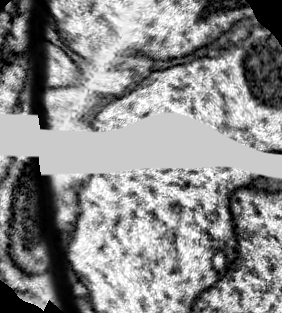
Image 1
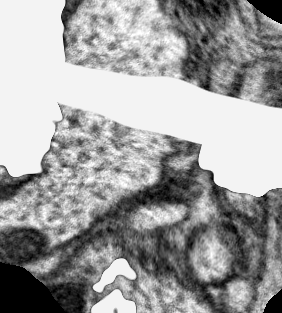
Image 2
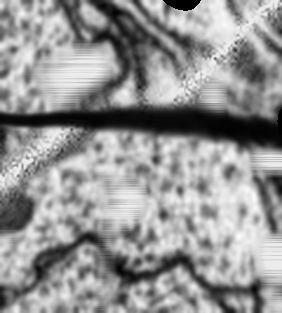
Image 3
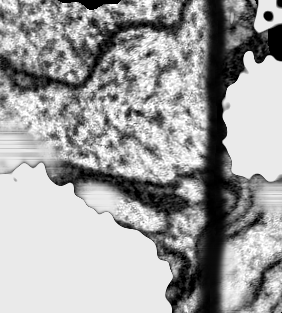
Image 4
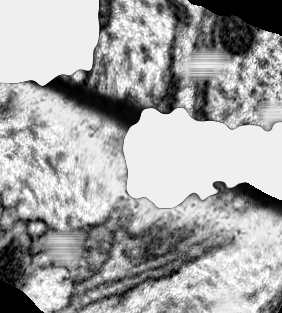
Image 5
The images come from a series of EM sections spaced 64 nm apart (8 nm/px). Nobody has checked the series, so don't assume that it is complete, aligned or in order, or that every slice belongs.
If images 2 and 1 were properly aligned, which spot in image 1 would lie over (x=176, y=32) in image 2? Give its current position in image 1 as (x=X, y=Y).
(x=75, y=268)

